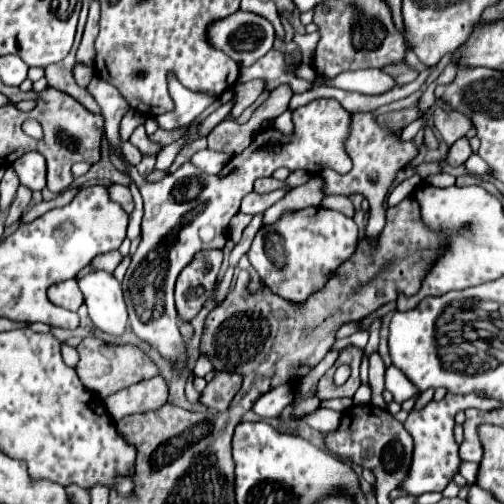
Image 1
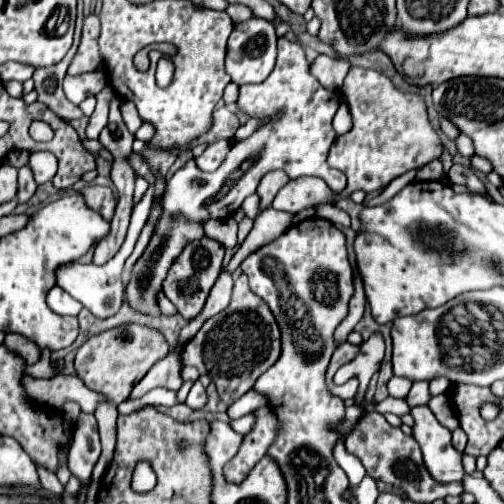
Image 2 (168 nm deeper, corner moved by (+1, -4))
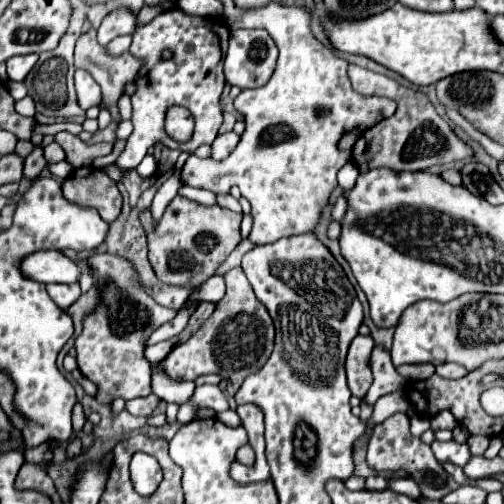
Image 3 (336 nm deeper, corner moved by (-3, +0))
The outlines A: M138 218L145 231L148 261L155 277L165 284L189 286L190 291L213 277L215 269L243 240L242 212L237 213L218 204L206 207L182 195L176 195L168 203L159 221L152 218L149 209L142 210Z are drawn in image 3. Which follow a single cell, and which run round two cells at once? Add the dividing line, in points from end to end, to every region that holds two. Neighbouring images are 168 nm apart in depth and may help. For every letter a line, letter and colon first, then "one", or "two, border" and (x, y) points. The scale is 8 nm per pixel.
A: one

